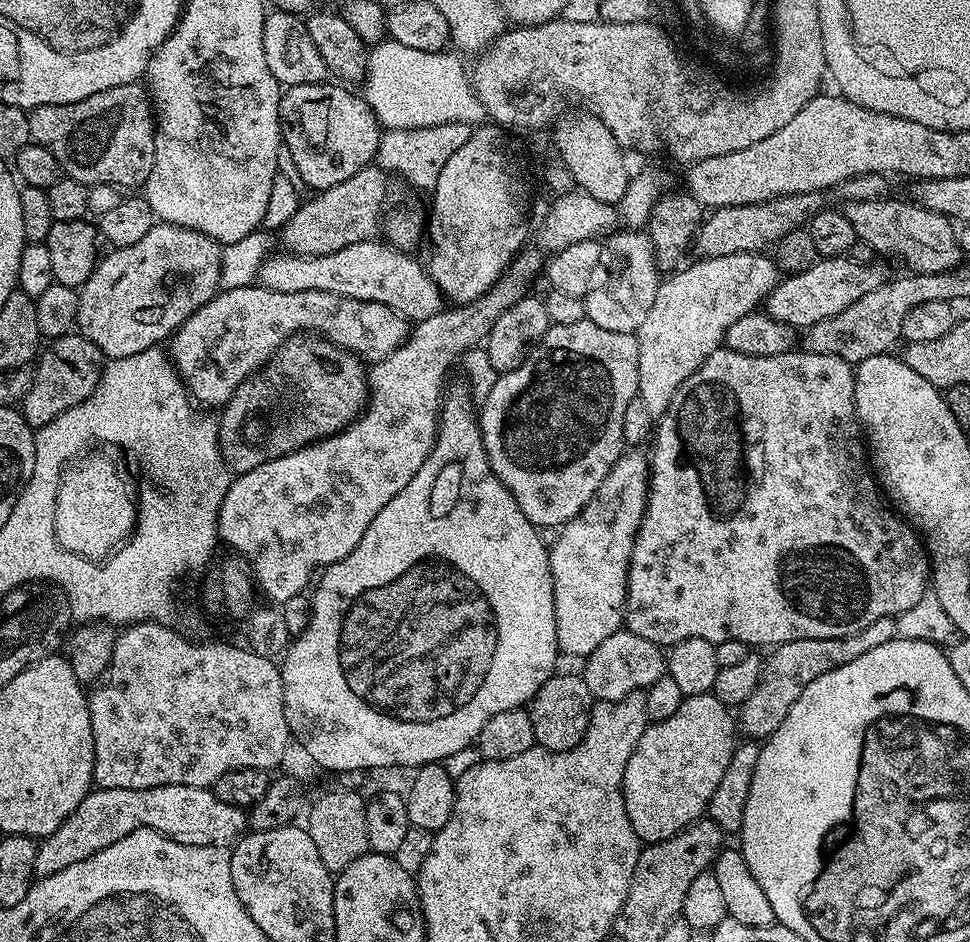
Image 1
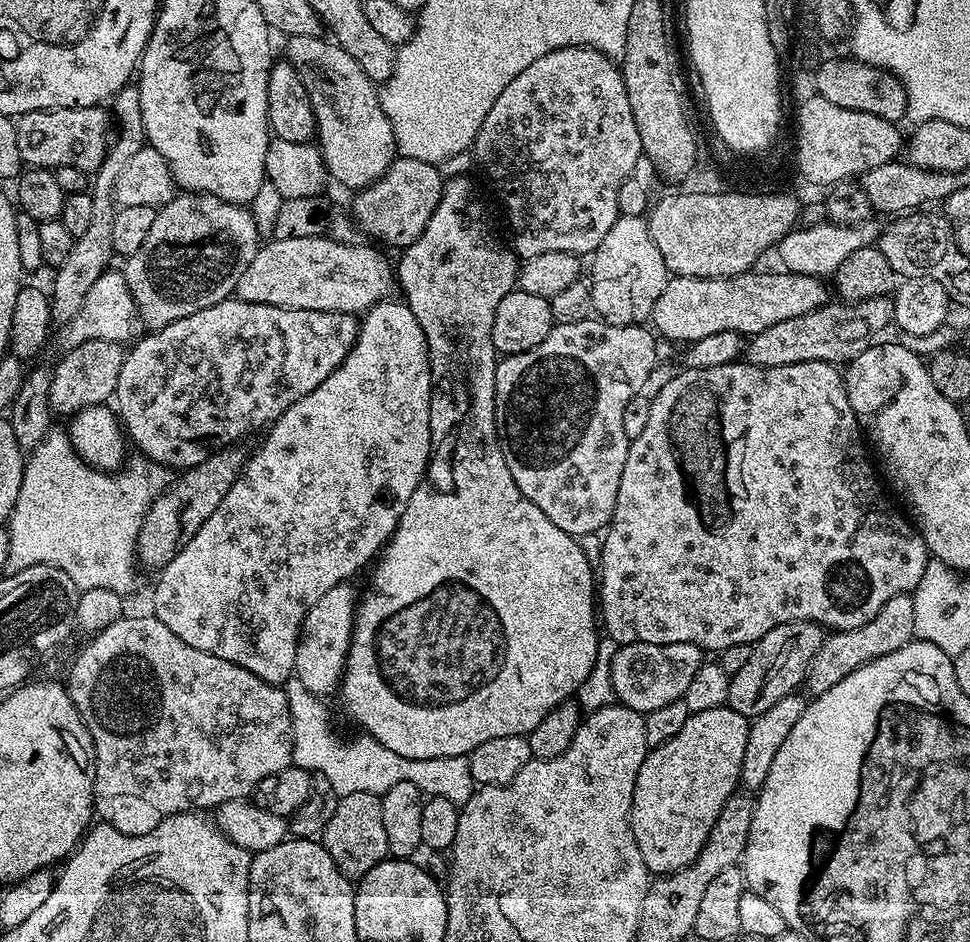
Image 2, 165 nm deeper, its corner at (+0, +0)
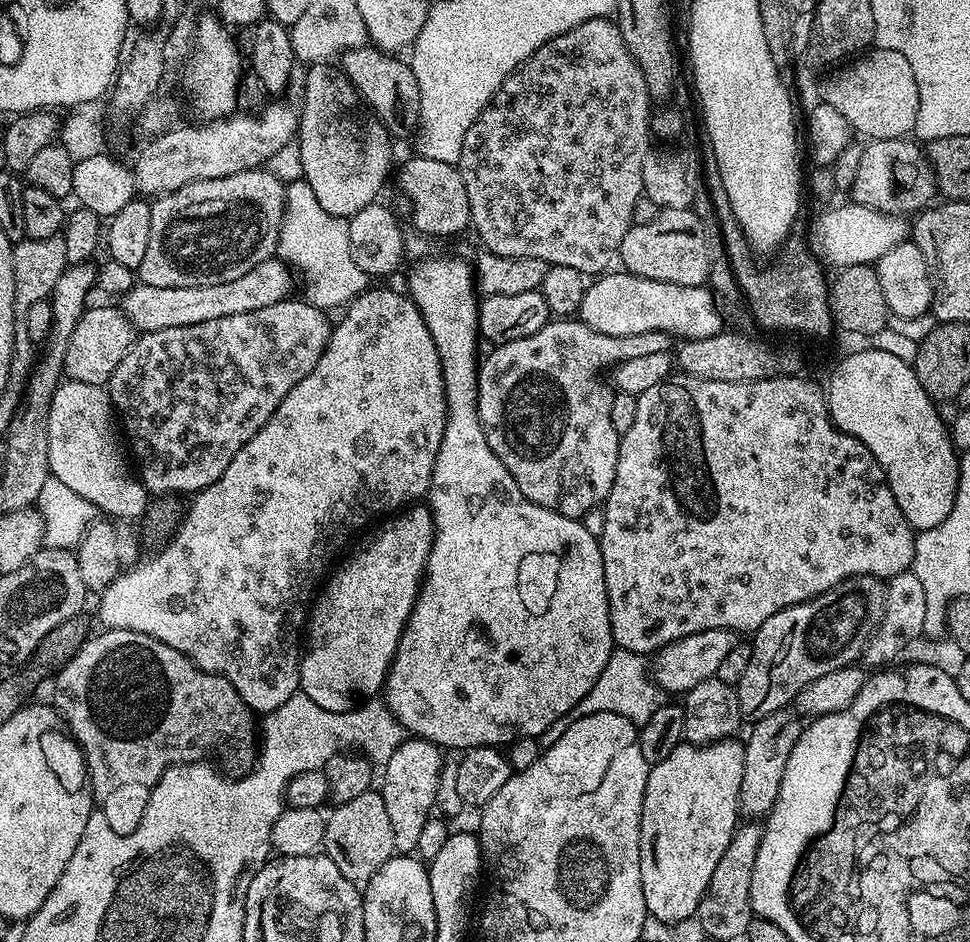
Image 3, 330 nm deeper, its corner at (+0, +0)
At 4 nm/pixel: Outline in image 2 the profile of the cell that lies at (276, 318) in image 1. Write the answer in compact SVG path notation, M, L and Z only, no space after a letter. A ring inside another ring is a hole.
M229 298L210 306L206 310L198 310L186 318L178 318L173 324L166 325L165 328L149 331L147 333L149 336L141 335L131 345L133 348L129 347L125 351L122 371L118 374L114 408L127 437L136 442L137 446L140 447L137 449L144 456L156 463L167 465L172 470L193 468L196 464L201 464L206 458L210 458L210 454L219 448L227 448L240 442L240 439L247 432L271 425L286 410L290 410L290 406L294 406L299 400L306 398L306 394L310 394L310 390L314 390L314 386L326 382L326 378L330 378L332 371L344 361L346 354L350 354L358 333L360 333L360 325L357 317L351 312L294 310L293 308L255 304L254 302Z

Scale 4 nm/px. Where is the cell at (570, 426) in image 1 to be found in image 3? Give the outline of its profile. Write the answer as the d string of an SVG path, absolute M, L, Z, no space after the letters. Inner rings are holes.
M552 318L538 334L497 344L488 357L481 359L478 374L480 425L490 450L494 450L502 466L510 470L514 482L518 482L518 490L522 490L527 500L575 520L583 518L591 508L603 505L614 486L621 433L616 432L610 422L613 389L600 381L600 375L630 358L667 352L673 344L673 337L667 332L611 336L598 334L598 330L586 326L579 318Z

